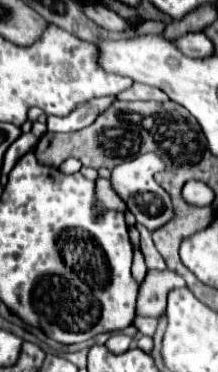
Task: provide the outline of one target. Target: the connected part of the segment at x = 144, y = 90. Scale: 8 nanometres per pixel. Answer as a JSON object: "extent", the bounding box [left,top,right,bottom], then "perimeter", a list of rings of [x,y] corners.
{"extent":[117,84,167,102],"perimeter":[[[133,84],[125,92],[121,92],[117,98],[119,100],[159,100],[159,102],[163,102],[163,100],[167,100],[167,94],[159,88],[153,88],[153,86]]]}

